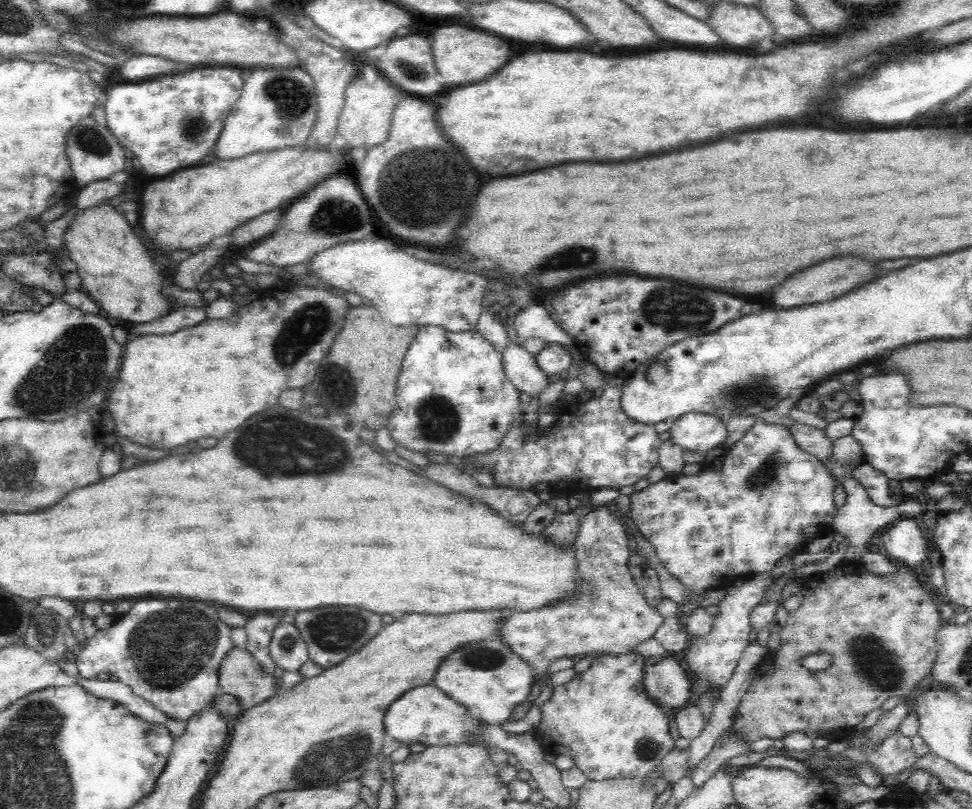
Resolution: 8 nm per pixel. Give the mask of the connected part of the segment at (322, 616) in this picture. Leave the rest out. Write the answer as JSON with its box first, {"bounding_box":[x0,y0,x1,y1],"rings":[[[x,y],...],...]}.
{"bounding_box":[294,606,385,670],"rings":[[[322,606],[299,612],[294,624],[307,644],[309,660],[321,666],[323,670],[340,664],[351,654],[358,652],[385,626],[382,614],[368,612],[359,606]]]}

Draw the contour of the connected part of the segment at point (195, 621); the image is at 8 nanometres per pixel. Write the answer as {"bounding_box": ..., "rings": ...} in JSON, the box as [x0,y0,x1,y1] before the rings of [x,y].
{"bounding_box":[77,598,233,721],"rings":[[[152,598],[140,600],[113,625],[99,631],[86,643],[77,656],[77,667],[82,679],[98,681],[97,676],[108,672],[126,684],[140,698],[152,703],[154,708],[168,718],[188,721],[205,708],[210,698],[220,692],[219,670],[221,662],[233,649],[232,628],[220,620],[218,606],[211,602],[198,602],[188,598]]]}

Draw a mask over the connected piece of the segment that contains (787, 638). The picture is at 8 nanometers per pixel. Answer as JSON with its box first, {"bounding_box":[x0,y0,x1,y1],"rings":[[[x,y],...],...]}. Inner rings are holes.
{"bounding_box":[732,561,945,743],"rings":[[[843,561],[842,564],[837,566],[833,571],[824,576],[818,586],[812,592],[812,602],[802,601],[800,606],[794,611],[789,613],[787,621],[780,630],[780,647],[774,650],[774,658],[768,662],[768,670],[771,670],[772,676],[764,676],[760,674],[760,678],[752,681],[748,690],[744,692],[740,699],[739,706],[737,707],[734,726],[732,729],[742,737],[742,739],[752,743],[758,739],[782,739],[785,735],[791,733],[802,733],[810,736],[811,738],[819,737],[829,739],[832,741],[844,741],[852,734],[854,728],[861,724],[866,715],[877,708],[881,708],[890,696],[905,696],[915,690],[921,683],[924,683],[928,672],[932,668],[932,664],[936,660],[936,632],[940,630],[945,621],[940,617],[939,608],[936,608],[932,602],[933,592],[927,591],[920,585],[918,577],[912,568],[899,567],[894,568],[890,574],[886,576],[878,576],[870,570],[863,568],[860,563],[853,561]],[[826,652],[830,654],[830,665],[820,670],[810,670],[802,664],[802,660],[811,654],[818,654]]]}

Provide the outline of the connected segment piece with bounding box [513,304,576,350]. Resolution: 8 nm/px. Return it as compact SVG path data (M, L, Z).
M532 304L521 310L516 315L513 325L517 332L517 340L521 344L528 339L540 339L547 344L561 344L568 350L576 346L576 339L570 336L542 305Z

